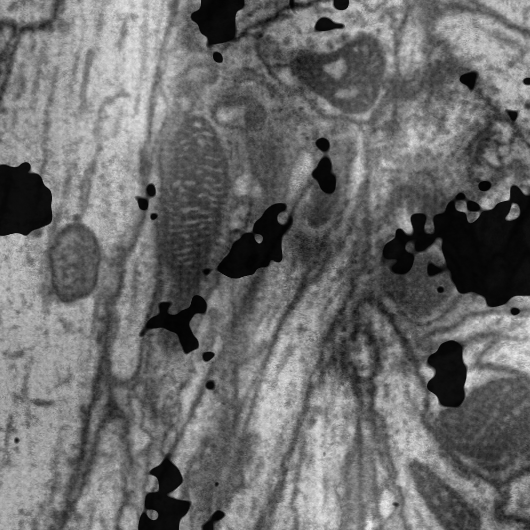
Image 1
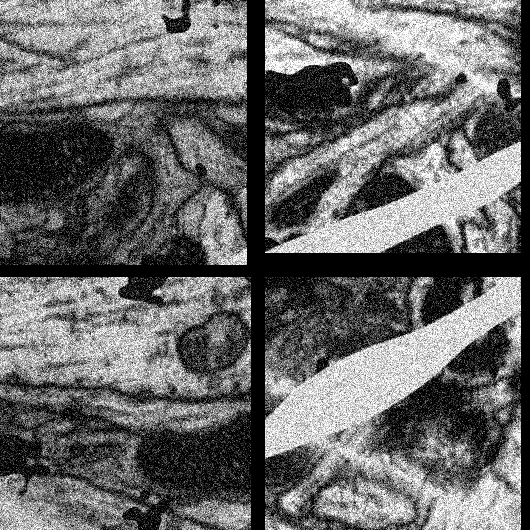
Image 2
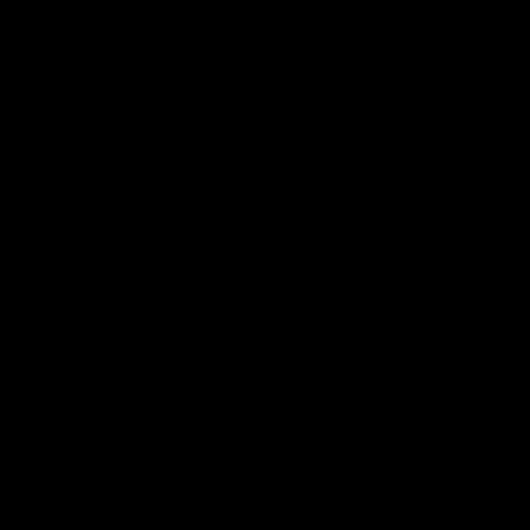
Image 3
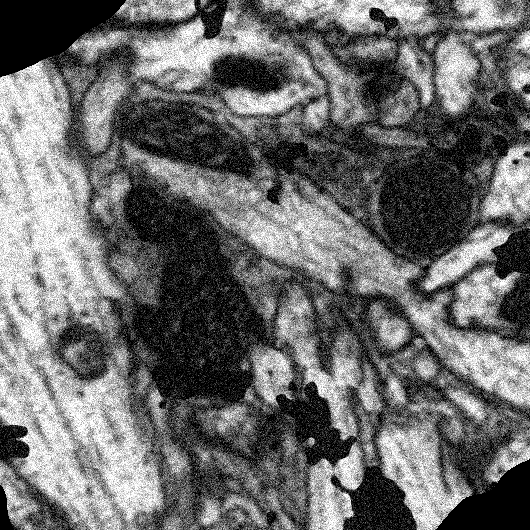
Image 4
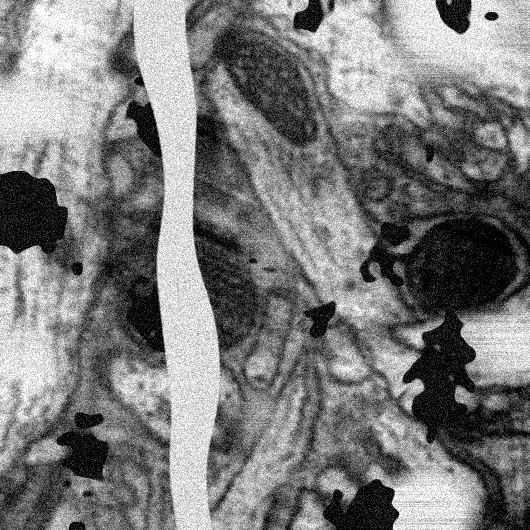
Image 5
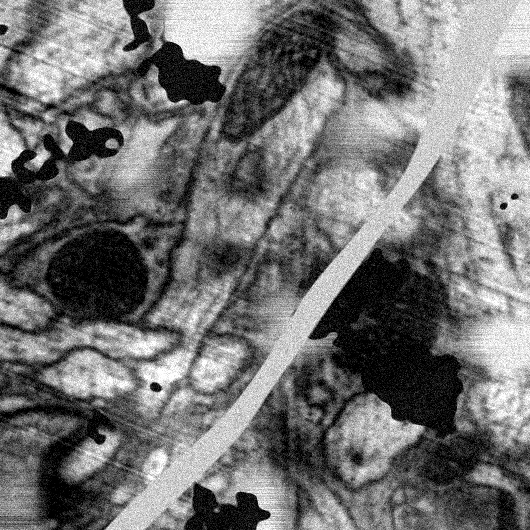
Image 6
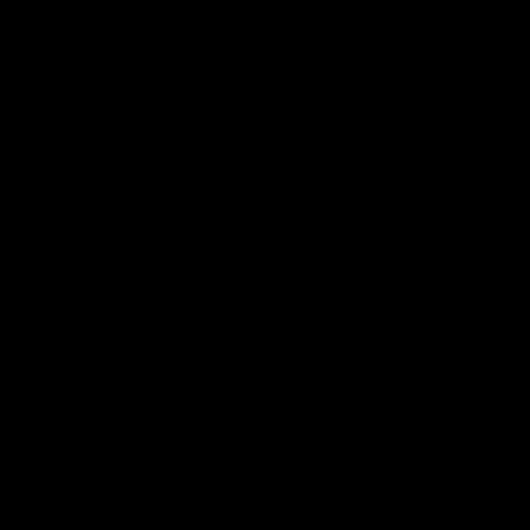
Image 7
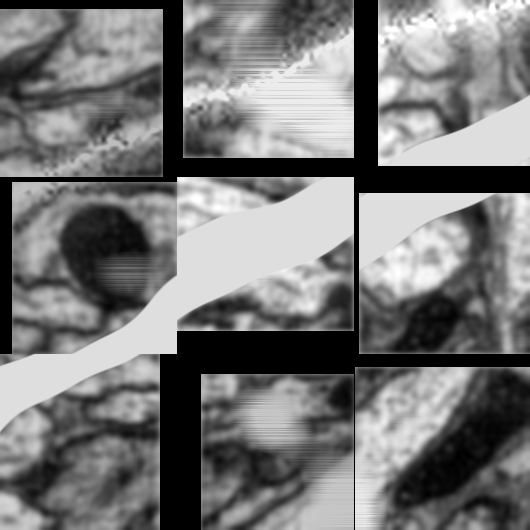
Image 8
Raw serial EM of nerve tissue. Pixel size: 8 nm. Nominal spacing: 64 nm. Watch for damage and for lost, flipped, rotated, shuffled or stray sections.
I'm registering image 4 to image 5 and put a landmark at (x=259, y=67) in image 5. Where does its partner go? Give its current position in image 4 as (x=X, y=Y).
(x=156, y=125)

